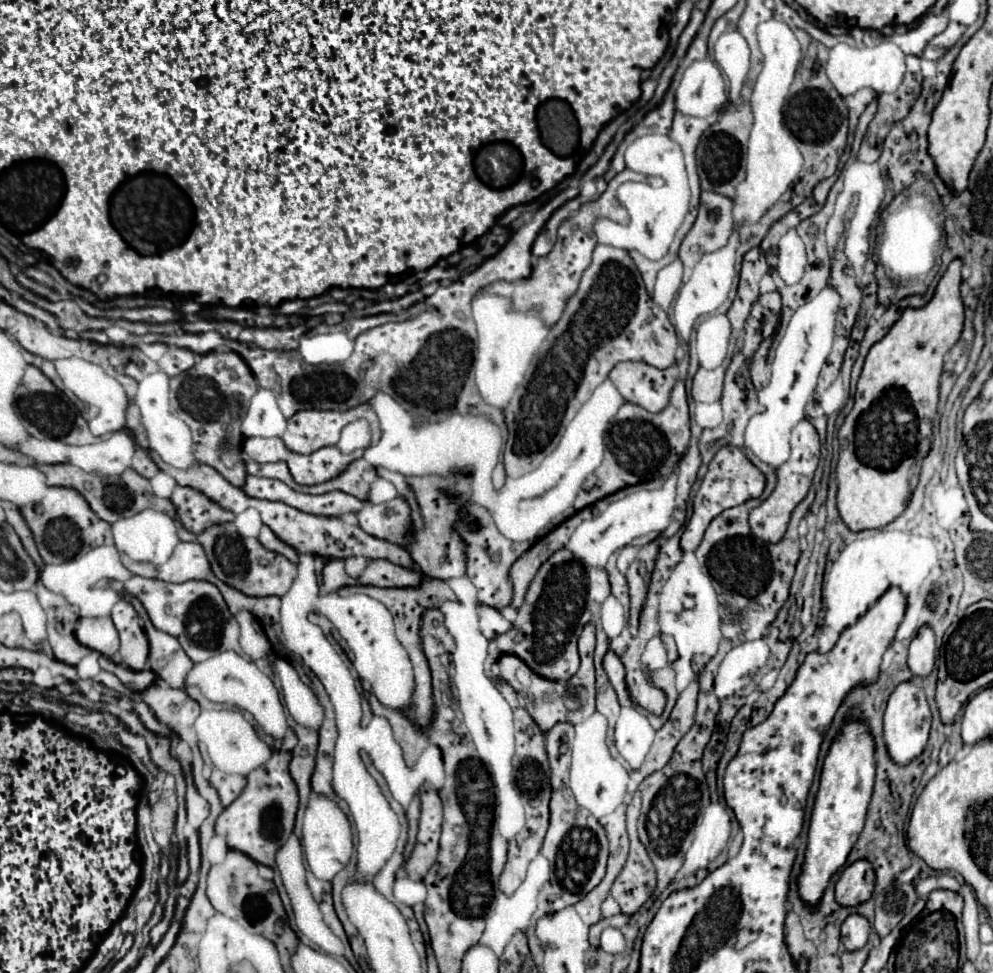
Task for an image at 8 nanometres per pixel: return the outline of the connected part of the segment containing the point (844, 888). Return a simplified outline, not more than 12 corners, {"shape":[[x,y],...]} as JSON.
{"shape":[[868,860],[848,866],[836,884],[840,906],[868,902],[874,868]]}

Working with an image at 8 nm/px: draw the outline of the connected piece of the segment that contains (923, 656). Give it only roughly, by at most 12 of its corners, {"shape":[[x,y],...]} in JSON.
{"shape":[[928,626],[910,644],[908,668],[924,678],[934,670],[936,646]]}

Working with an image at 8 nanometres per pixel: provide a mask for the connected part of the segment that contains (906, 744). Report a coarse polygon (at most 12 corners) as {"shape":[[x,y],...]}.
{"shape":[[912,680],[884,714],[884,740],[900,766],[928,744],[930,708]]}

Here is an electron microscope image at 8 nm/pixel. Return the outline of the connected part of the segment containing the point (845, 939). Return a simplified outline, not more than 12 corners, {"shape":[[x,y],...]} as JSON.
{"shape":[[852,914],[842,924],[840,942],[860,950],[870,934],[866,918]]}

